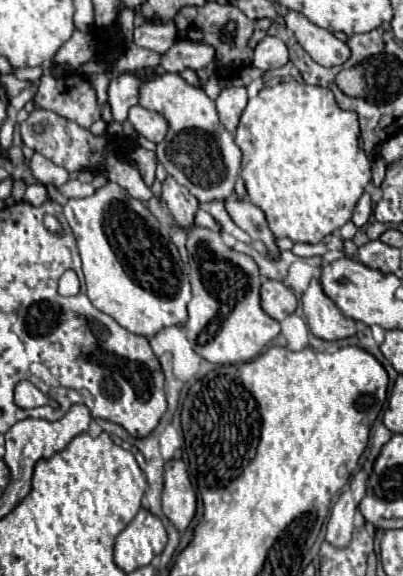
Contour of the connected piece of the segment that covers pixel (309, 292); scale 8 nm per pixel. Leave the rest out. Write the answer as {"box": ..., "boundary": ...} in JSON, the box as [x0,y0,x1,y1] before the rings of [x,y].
{"box":[302,279,356,341],"boundary":[[[312,279],[302,295],[304,315],[308,319],[310,331],[326,341],[346,339],[356,333],[354,319],[346,319],[336,303],[324,293],[318,279]]]}

